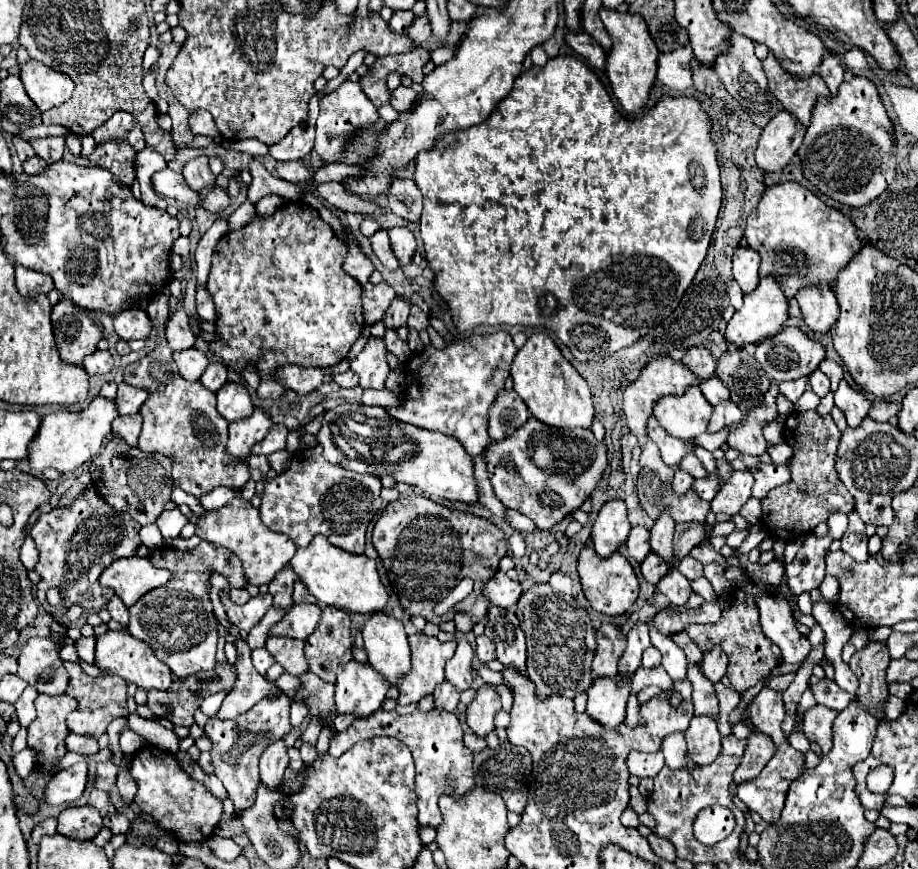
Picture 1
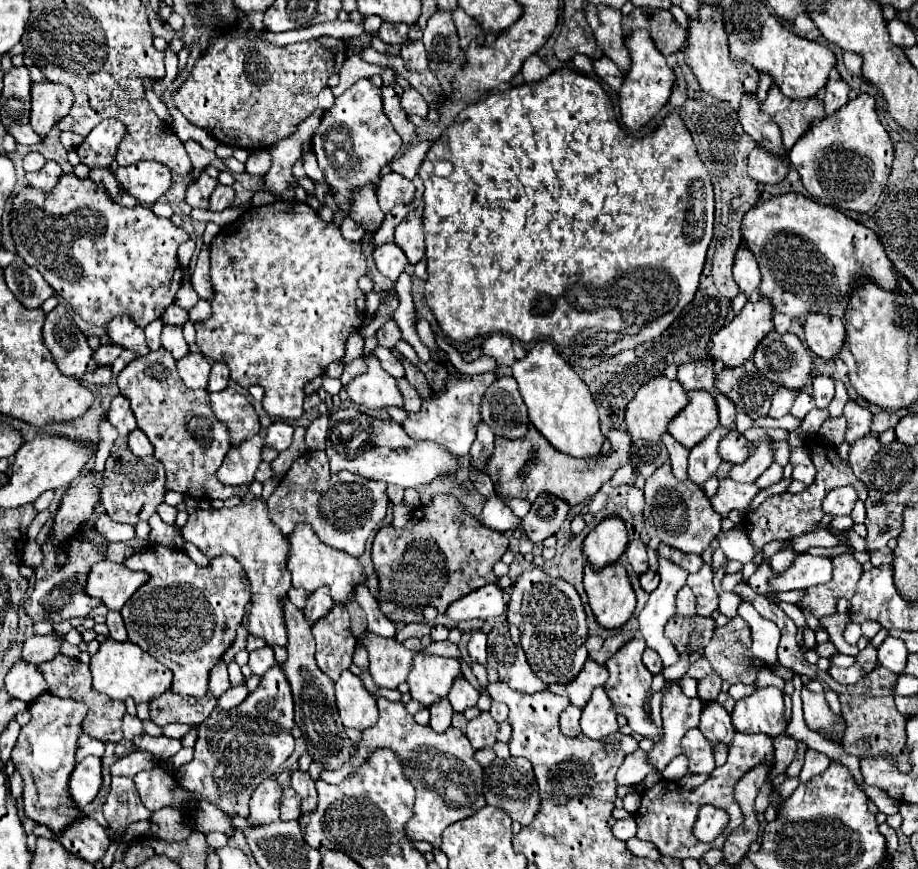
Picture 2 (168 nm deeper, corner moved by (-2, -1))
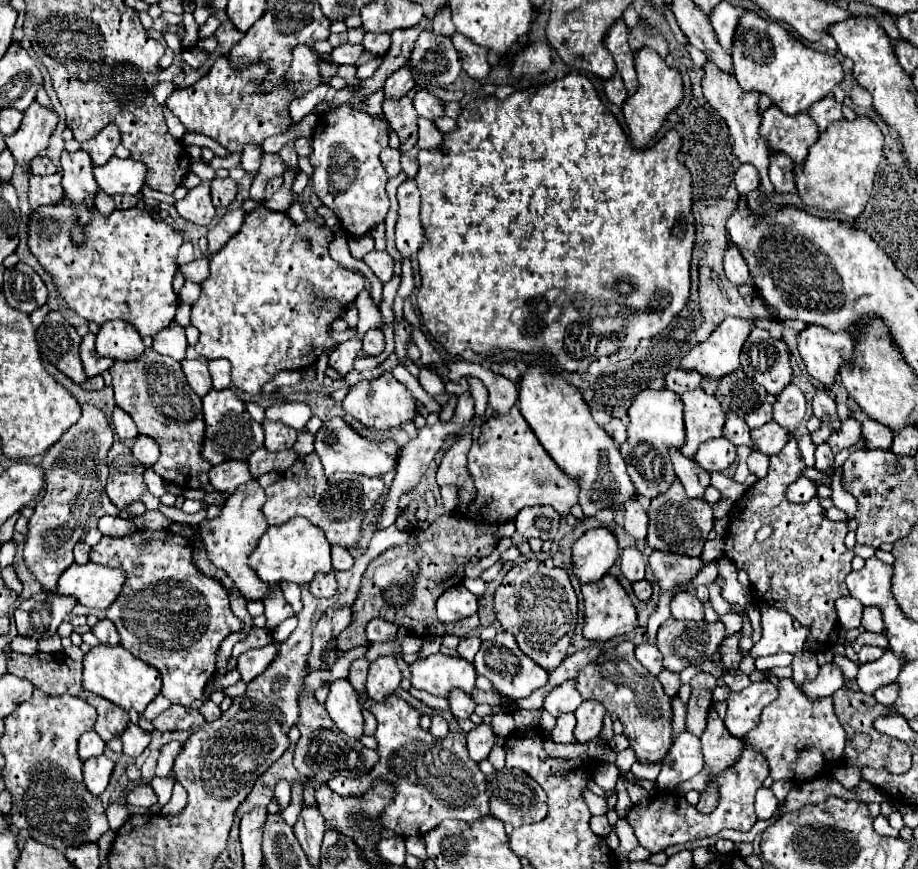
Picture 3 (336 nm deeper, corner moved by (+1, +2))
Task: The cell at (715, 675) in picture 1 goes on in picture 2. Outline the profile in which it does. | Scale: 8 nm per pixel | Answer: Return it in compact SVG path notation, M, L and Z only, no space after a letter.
M711 673L711 675L707 675L705 679L699 681L697 697L699 697L701 703L705 705L705 703L715 701L717 695L719 695L719 691L721 691L721 677L719 677L717 673Z

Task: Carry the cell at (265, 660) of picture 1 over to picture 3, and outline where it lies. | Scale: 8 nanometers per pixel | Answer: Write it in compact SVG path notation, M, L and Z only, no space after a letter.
M268 644L268 646L262 646L258 650L248 650L248 652L240 654L238 670L242 674L242 680L252 682L258 674L262 674L268 668L268 664L274 660L274 656L276 656L274 644Z

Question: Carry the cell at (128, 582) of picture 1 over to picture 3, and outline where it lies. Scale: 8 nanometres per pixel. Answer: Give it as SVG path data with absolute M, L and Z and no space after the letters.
M72 564L58 580L56 594L76 596L88 608L108 608L124 586L126 574L100 564Z

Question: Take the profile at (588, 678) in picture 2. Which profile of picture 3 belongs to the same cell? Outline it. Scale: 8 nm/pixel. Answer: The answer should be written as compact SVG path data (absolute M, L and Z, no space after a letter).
M568 680L568 682L562 682L560 686L552 688L552 692L546 694L546 698L544 698L544 708L546 708L554 718L558 718L560 714L574 712L582 702L584 702L584 700L582 700L580 692L576 690L576 680Z

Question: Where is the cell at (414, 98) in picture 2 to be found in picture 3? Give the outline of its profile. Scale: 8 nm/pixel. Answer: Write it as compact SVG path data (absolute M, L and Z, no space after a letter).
M420 90L420 92L414 94L414 108L416 108L418 116L424 116L428 120L434 120L434 118L444 116L442 102L436 96L428 94L426 90Z

